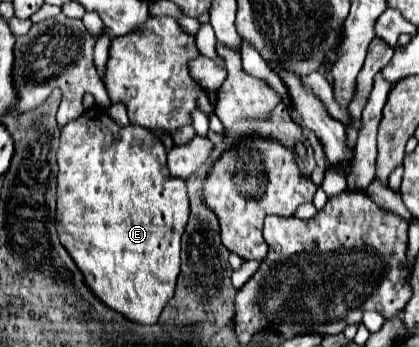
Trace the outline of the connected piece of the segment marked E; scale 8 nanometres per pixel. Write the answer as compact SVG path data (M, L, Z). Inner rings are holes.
M95 106L61 130L57 162L57 224L63 228L57 234L81 270L85 284L107 308L123 314L129 322L143 326L157 322L161 310L175 294L181 236L189 218L185 180L169 174L165 146L149 130L135 124L123 128Z

